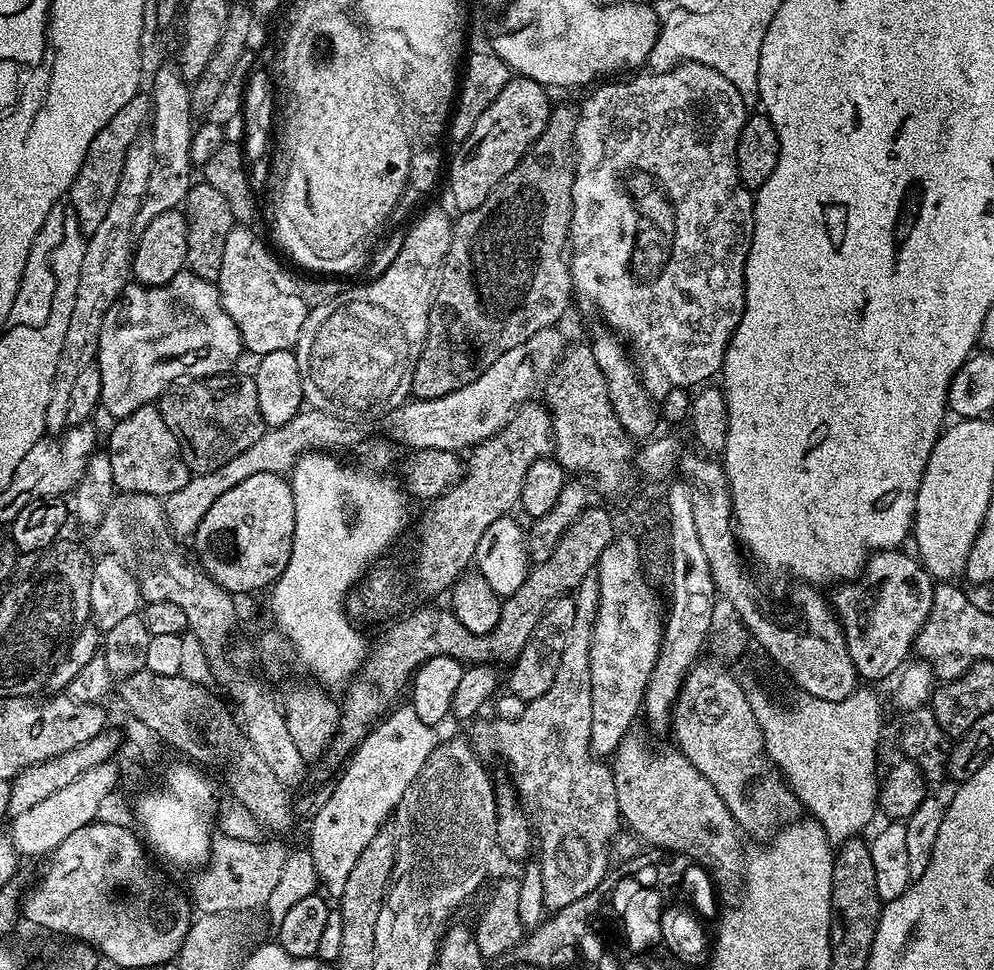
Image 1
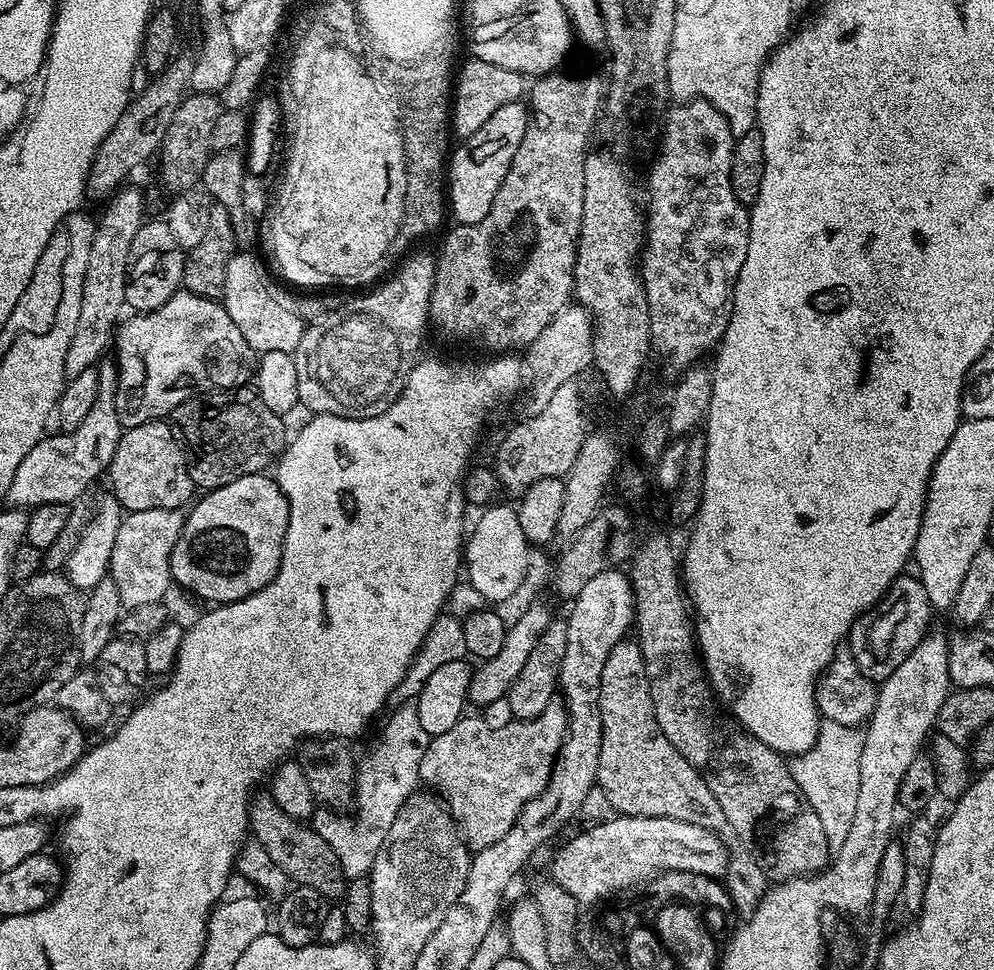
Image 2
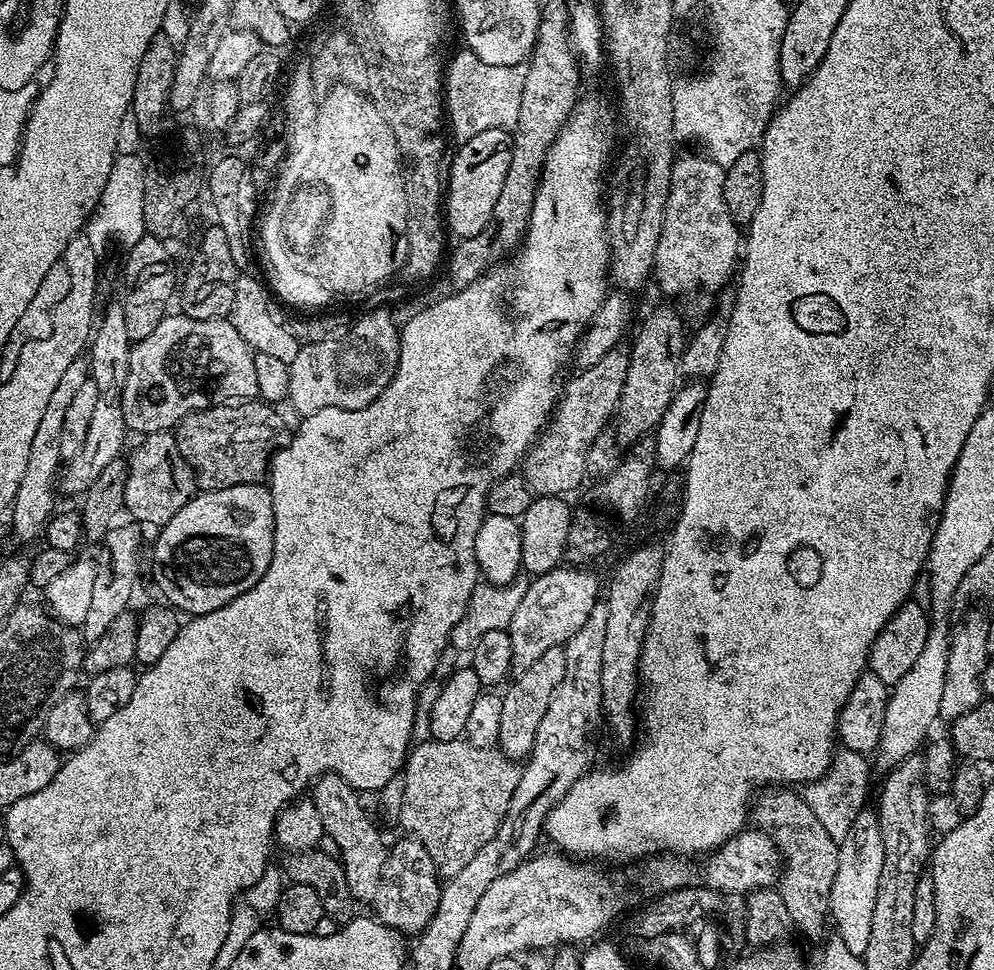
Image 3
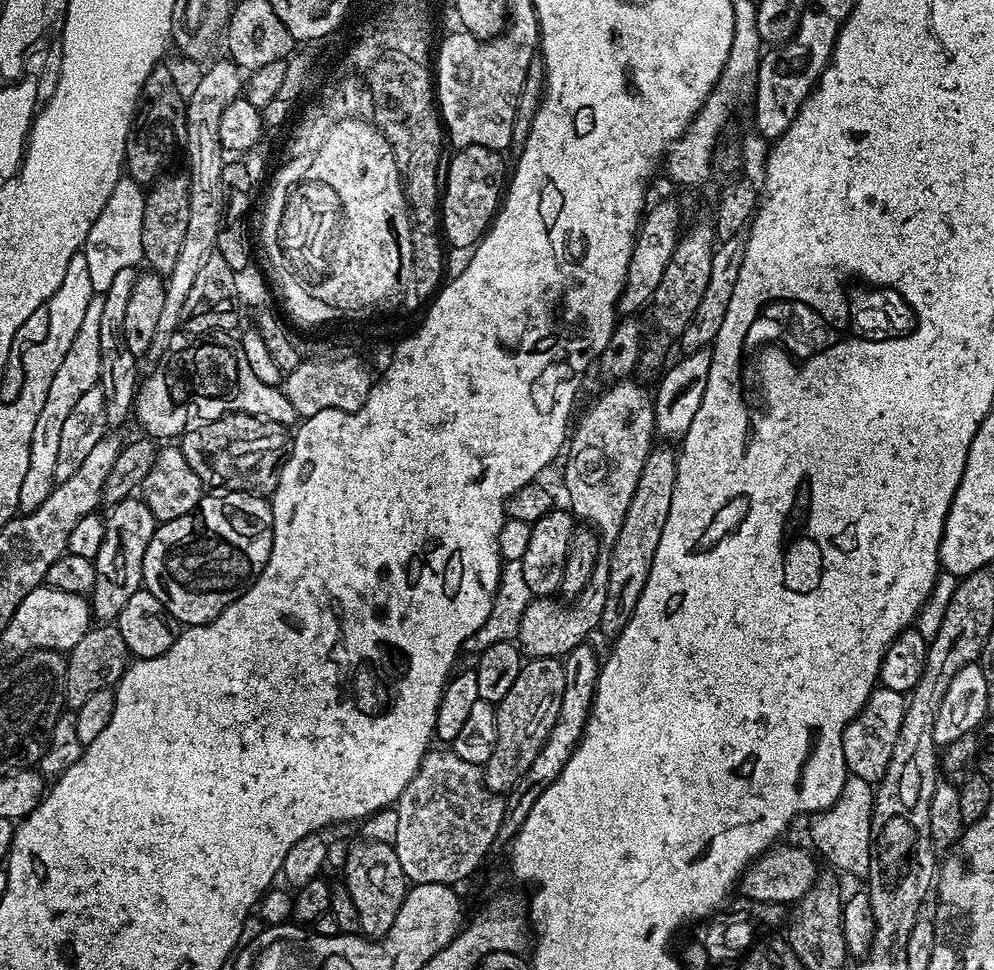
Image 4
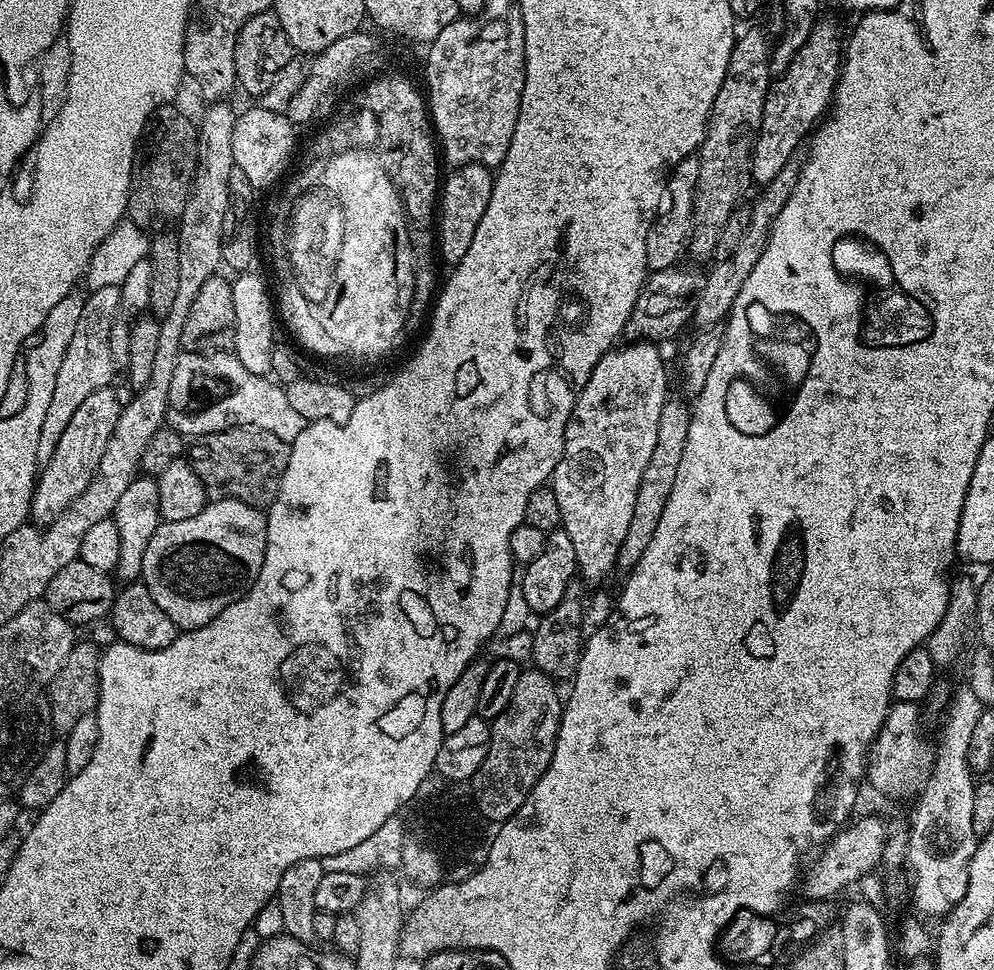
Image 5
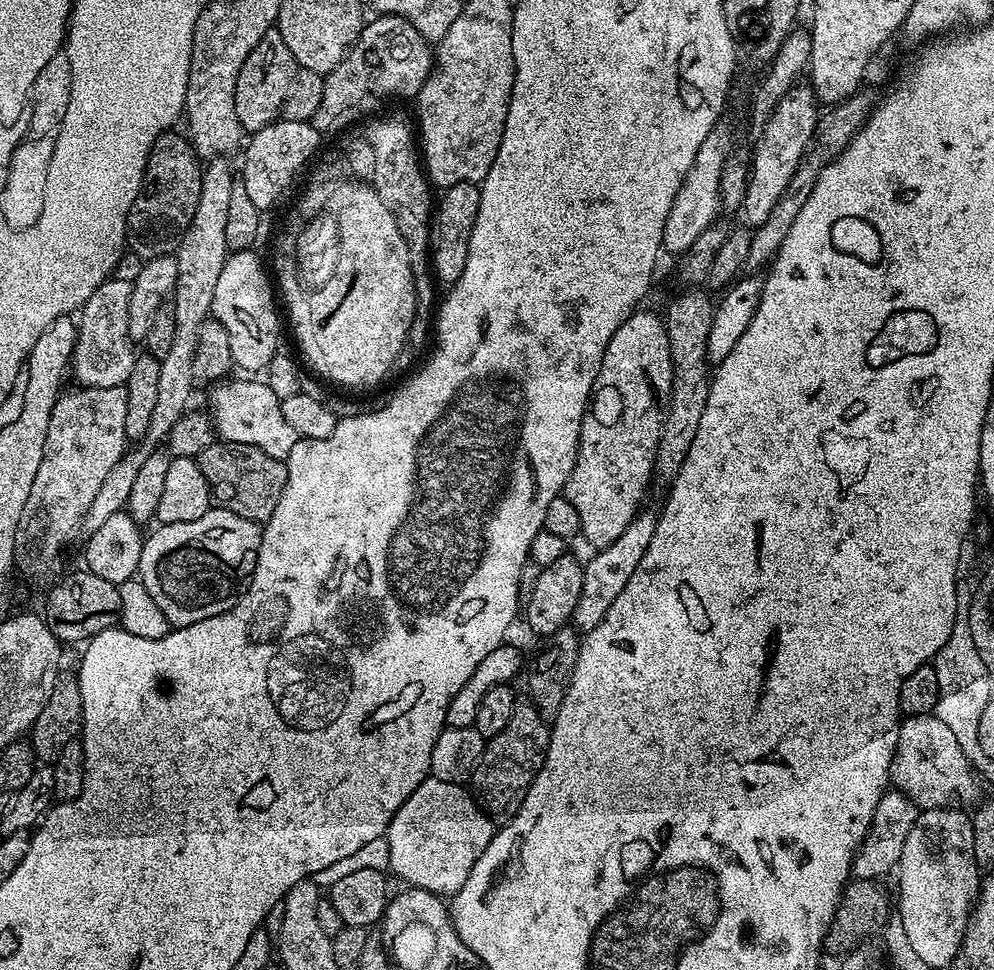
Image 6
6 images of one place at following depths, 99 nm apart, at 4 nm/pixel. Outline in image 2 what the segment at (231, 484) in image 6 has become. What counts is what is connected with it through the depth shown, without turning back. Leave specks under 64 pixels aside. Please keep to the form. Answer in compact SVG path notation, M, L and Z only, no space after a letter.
M255 387L239 389L238 396L240 400L228 400L225 404L208 400L212 398L193 398L172 411L172 433L189 459L188 473L197 489L221 488L243 476L263 473L267 469L264 467L271 465L286 447L281 413L270 410Z

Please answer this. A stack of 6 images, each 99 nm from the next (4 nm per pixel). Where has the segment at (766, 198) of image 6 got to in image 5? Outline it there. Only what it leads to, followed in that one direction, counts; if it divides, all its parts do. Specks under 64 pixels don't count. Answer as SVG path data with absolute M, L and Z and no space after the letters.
M817 19L816 25L810 30L810 38L802 42L802 50L794 54L794 62L786 66L780 76L771 81L771 88L765 96L765 110L762 112L761 128L752 148L752 179L757 185L763 186L771 182L782 166L794 155L797 155L800 143L809 139L810 133L821 123L822 117L829 111L832 93L836 91L836 82L842 67L842 36L840 28L832 20Z

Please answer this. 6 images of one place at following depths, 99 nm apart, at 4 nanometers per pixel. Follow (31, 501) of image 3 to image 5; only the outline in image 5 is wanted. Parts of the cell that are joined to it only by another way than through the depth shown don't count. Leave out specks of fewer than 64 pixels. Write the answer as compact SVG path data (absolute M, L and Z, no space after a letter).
M114 285L93 287L84 297L82 315L78 318L78 326L70 337L70 346L66 346L66 358L62 358L62 366L55 380L54 394L51 395L50 407L42 423L42 438L38 438L38 465L50 462L54 454L54 446L58 446L58 438L62 438L62 430L66 430L66 422L74 418L74 410L94 394L94 390L102 390L113 383L112 375L118 372L114 362L114 354L110 354L110 326L114 326L116 312L120 308L120 290Z

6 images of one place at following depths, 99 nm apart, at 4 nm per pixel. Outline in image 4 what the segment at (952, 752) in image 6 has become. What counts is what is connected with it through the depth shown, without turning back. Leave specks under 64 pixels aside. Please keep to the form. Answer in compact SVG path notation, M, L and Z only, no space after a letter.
M883 686L877 687L866 706L856 715L856 719L844 727L842 734L842 754L851 775L862 778L873 786L880 783L886 774L886 766L890 766L890 754L894 754L894 742L898 742L898 734L902 730L902 718L906 707L906 696L903 692L895 692Z

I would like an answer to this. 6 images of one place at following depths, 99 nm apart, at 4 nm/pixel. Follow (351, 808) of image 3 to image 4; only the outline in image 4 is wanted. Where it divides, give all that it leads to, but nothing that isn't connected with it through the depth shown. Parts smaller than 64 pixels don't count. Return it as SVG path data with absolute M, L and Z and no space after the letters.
M386 842L386 844L360 844L356 849L353 847L345 858L342 871L344 871L343 887L347 888L358 910L360 932L368 938L385 936L390 926L394 926L394 918L398 918L398 910L410 887L393 845Z

